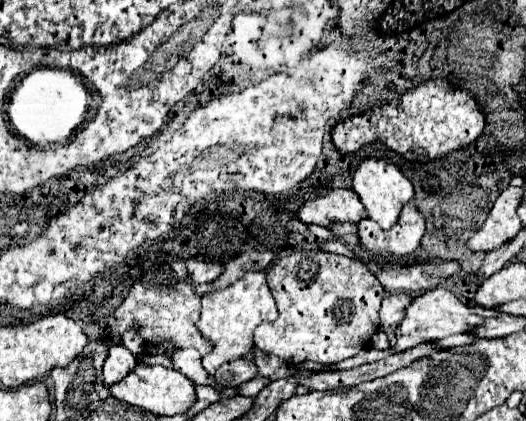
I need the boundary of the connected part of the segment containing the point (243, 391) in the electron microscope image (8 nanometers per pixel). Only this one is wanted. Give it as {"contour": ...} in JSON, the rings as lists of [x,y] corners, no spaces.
{"contour":[[[257,376],[255,380],[249,380],[249,382],[241,384],[241,386],[237,386],[237,392],[239,392],[241,396],[251,396],[251,398],[255,398],[269,382],[271,382],[271,380],[269,380],[267,376]]]}

